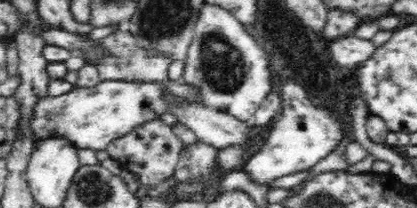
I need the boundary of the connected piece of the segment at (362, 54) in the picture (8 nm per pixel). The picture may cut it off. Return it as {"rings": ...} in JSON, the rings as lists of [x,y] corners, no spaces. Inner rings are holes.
{"rings":[[[353,33],[336,36],[328,41],[331,59],[338,67],[358,69],[374,54],[374,44]]]}

